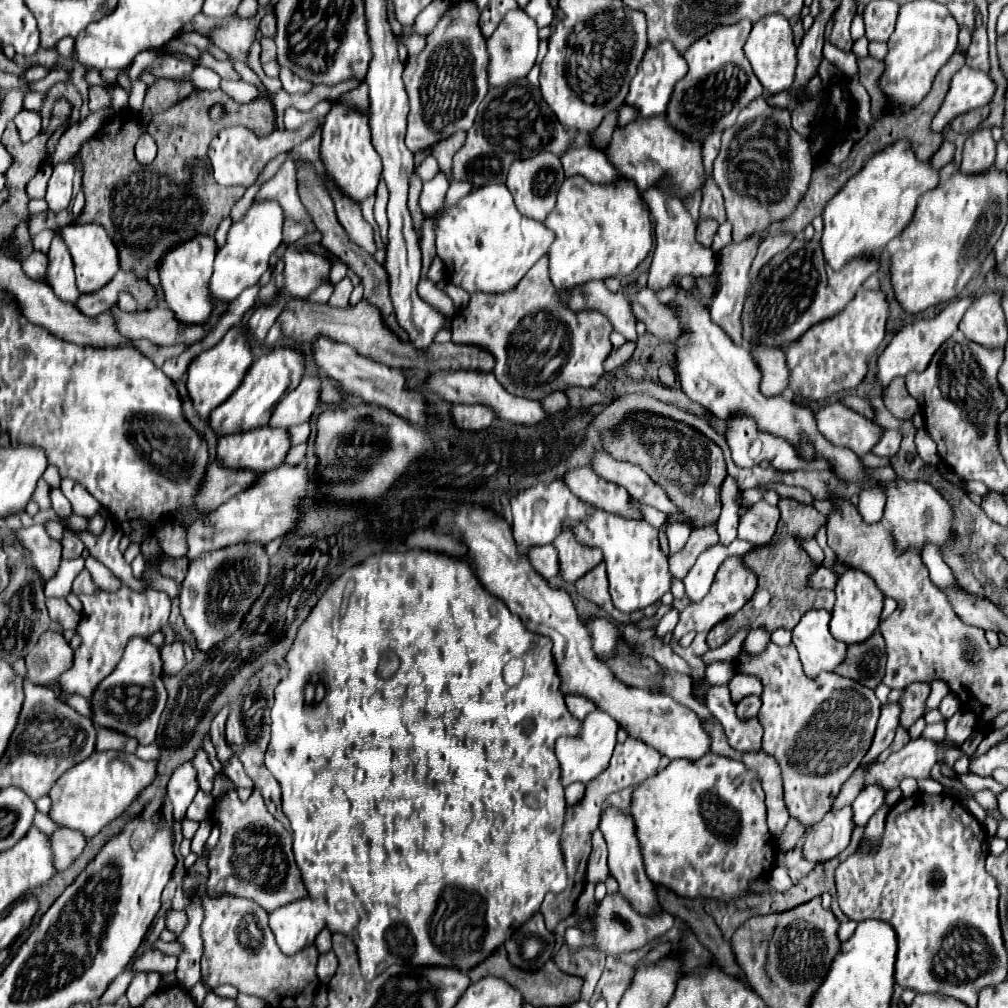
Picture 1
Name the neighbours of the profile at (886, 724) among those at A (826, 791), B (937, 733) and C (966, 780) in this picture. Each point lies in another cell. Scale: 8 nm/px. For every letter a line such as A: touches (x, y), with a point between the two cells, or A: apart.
A: touches (874, 734)
B: apart
C: apart

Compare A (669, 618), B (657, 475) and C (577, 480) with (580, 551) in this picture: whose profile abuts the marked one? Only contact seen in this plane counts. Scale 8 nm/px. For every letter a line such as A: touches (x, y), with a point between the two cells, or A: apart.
A: apart
B: apart
C: apart

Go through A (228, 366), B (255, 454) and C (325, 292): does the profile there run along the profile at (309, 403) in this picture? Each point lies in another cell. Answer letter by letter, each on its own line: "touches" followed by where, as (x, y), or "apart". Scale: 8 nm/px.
A: apart
B: touches (278, 427)
C: apart

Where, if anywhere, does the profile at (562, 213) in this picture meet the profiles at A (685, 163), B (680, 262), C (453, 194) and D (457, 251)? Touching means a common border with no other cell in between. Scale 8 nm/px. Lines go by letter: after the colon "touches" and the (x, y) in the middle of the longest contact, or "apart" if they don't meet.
A: touches (632, 182)
B: touches (649, 213)
C: apart
D: touches (553, 233)

